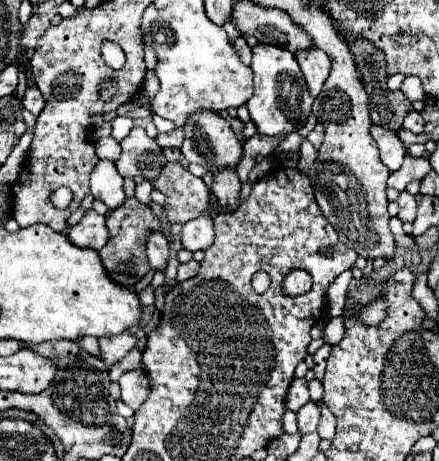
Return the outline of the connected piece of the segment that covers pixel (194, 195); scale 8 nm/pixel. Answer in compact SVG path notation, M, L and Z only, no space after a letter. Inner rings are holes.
M180 161L166 163L152 185L166 195L166 219L170 225L186 223L208 209L210 189L202 179L190 175Z

